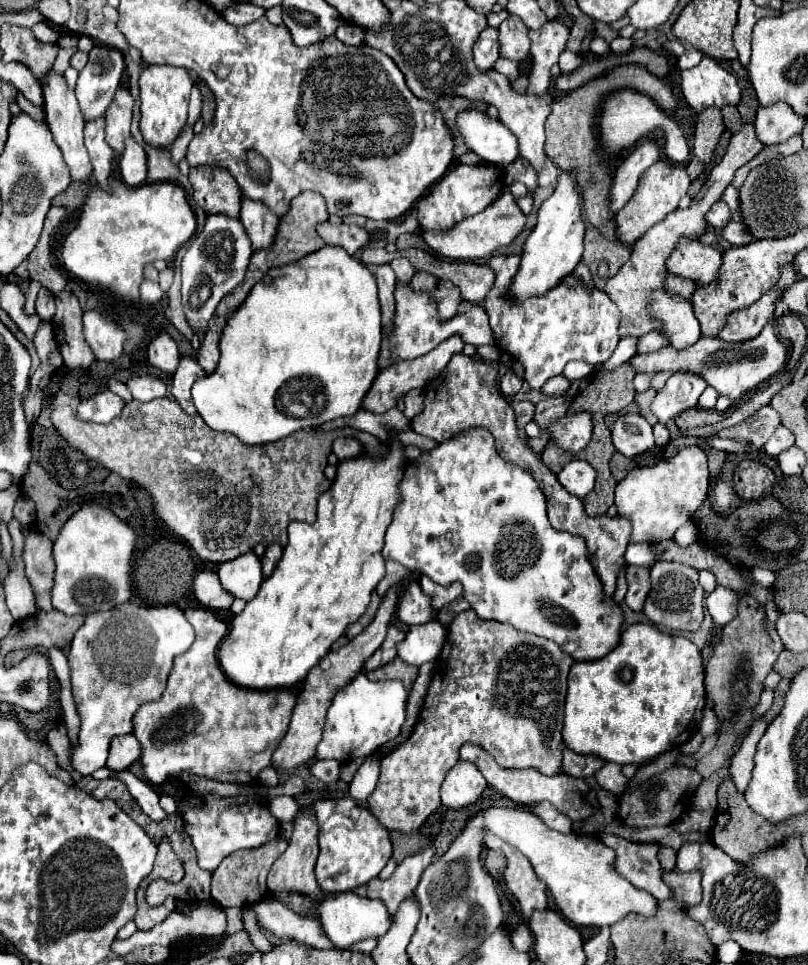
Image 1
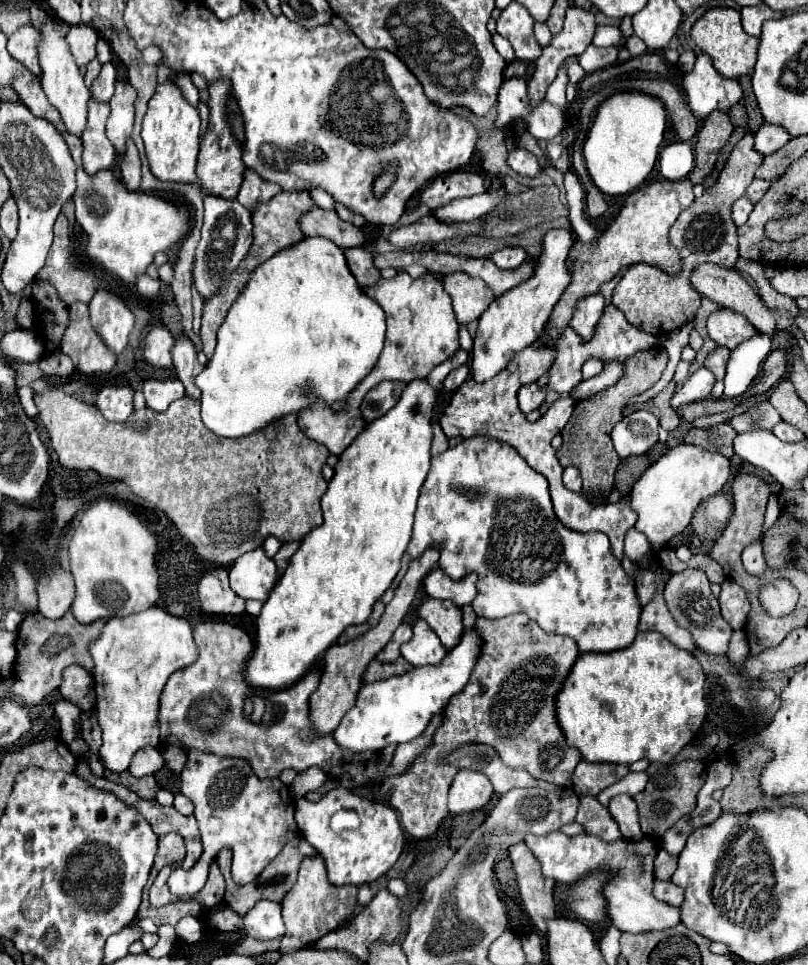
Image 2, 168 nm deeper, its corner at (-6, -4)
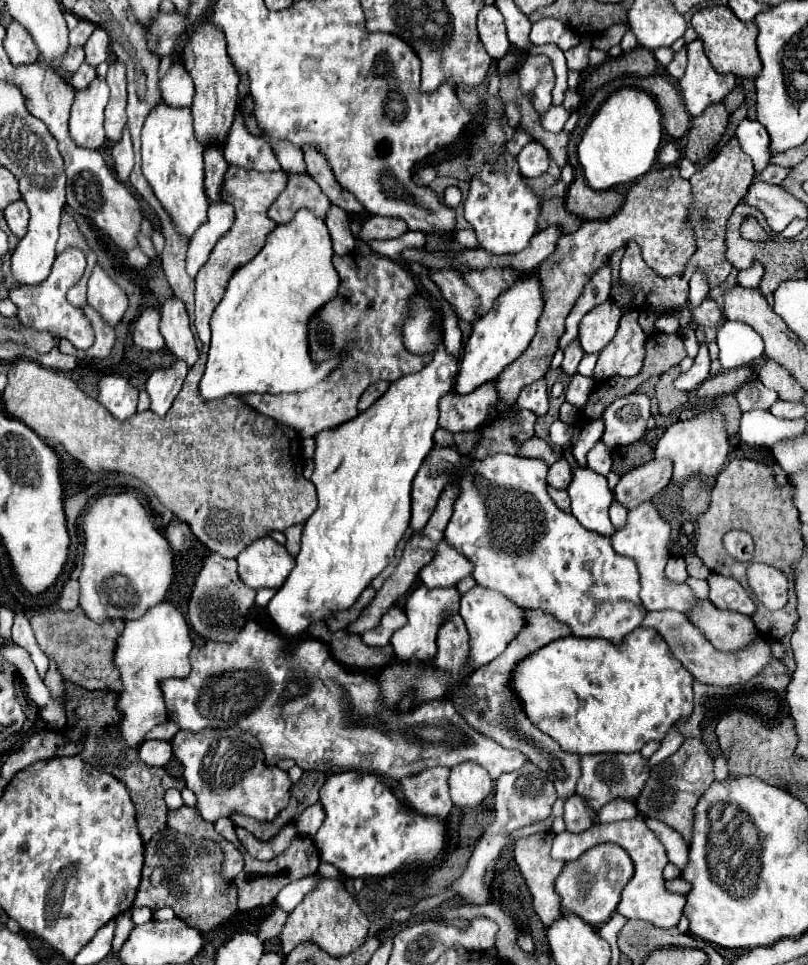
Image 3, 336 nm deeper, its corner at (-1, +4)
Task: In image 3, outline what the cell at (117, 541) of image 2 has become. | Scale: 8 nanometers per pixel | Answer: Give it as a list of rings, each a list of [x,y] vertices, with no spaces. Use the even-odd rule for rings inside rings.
[[[135,491],[103,495],[99,497],[83,519],[85,531],[85,557],[83,571],[79,577],[81,583],[81,607],[87,611],[87,617],[95,623],[105,623],[109,619],[139,619],[151,607],[159,605],[173,579],[173,553],[169,541],[153,527],[145,507],[139,503]]]

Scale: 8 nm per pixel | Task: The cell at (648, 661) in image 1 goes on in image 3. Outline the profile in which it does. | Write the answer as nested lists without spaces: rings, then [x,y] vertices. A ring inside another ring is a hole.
[[[645,627],[627,635],[621,647],[605,639],[557,639],[521,659],[509,685],[531,723],[575,755],[635,753],[649,741],[663,741],[669,727],[693,709],[691,675]]]

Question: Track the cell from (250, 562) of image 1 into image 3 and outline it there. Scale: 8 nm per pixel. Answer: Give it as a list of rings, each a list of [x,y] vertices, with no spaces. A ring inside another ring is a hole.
[[[265,537],[241,551],[237,563],[239,577],[247,583],[247,587],[279,589],[295,567],[295,557],[291,557],[281,543]]]

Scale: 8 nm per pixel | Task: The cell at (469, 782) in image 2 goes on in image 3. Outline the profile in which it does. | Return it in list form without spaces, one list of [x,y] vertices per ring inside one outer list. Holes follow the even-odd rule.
[[[467,761],[451,769],[449,787],[453,805],[477,807],[493,791],[493,779],[481,765]]]

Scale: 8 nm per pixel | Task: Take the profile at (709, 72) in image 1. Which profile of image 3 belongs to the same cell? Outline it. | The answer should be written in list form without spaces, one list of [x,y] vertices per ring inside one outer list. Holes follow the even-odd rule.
[[[699,39],[687,43],[687,69],[679,81],[681,95],[687,111],[699,117],[705,107],[723,101],[723,97],[735,87],[735,75],[719,75],[703,51]]]

